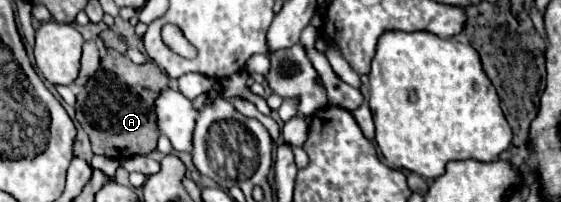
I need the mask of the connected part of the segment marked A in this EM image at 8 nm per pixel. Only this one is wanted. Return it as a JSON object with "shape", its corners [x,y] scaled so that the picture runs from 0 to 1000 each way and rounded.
{"shape":[[[193,243],[182,282],[178,351],[150,421],[135,500],[135,589],[160,668],[164,748],[210,797],[217,797],[217,777],[228,787],[235,767],[271,757],[285,678],[275,500],[299,431],[299,411],[303,381],[271,302],[242,322],[225,272]]]}

